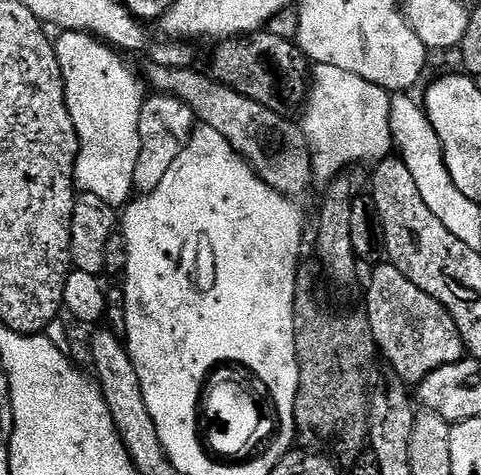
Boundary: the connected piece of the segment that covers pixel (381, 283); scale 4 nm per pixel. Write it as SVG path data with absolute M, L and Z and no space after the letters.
M378 263L373 266L373 269L370 286L366 289L364 312L370 318L370 334L374 336L374 344L381 360L383 357L388 364L392 365L391 370L403 384L417 385L440 366L450 366L465 358L465 345L460 337L459 328L438 300L416 287L399 268L392 264Z

